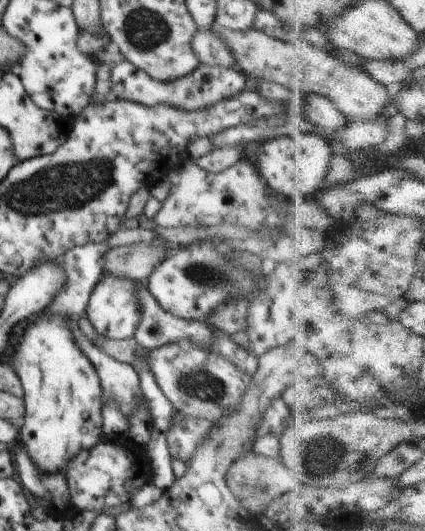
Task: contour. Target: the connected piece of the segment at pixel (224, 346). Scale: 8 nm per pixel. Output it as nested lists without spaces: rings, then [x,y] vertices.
[[[144,281],[136,293],[136,298],[138,308],[140,309],[140,322],[135,330],[133,340],[135,340],[138,345],[142,345],[145,350],[148,351],[153,348],[158,348],[171,342],[189,340],[194,344],[199,344],[207,351],[221,354],[222,357],[224,356],[229,362],[232,362],[238,368],[243,369],[247,375],[253,377],[253,373],[255,373],[258,367],[259,357],[253,352],[247,351],[242,346],[240,347],[230,338],[230,335],[217,332],[214,328],[211,328],[206,321],[184,320],[181,316],[176,316],[171,312],[165,311],[153,295],[151,295],[151,292],[148,290],[148,286]]]

